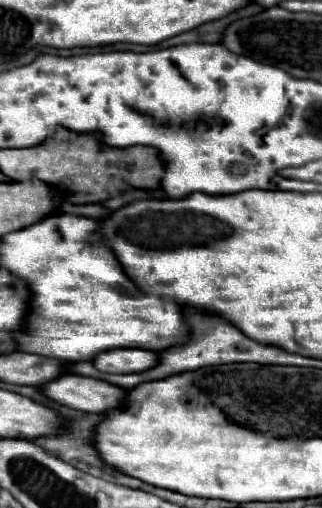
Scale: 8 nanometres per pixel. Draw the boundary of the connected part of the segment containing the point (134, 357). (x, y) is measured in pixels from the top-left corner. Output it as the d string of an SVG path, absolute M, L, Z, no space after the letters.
M111 349L93 357L95 369L103 373L139 373L155 365L157 353L145 349Z

